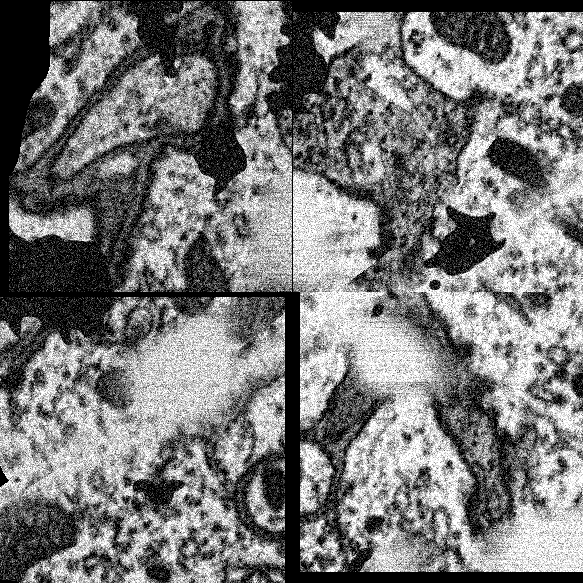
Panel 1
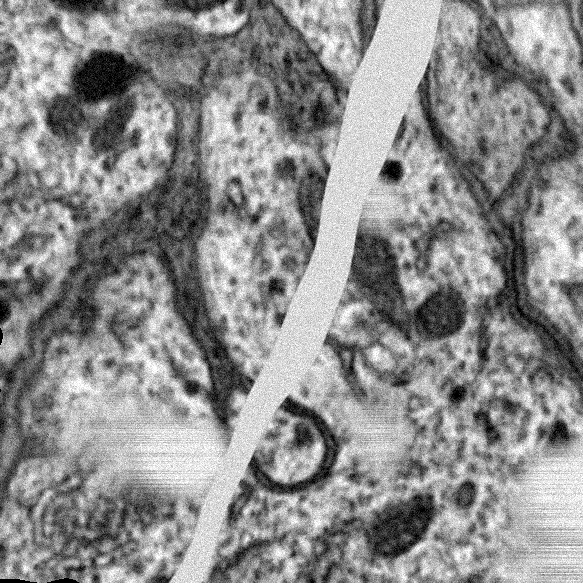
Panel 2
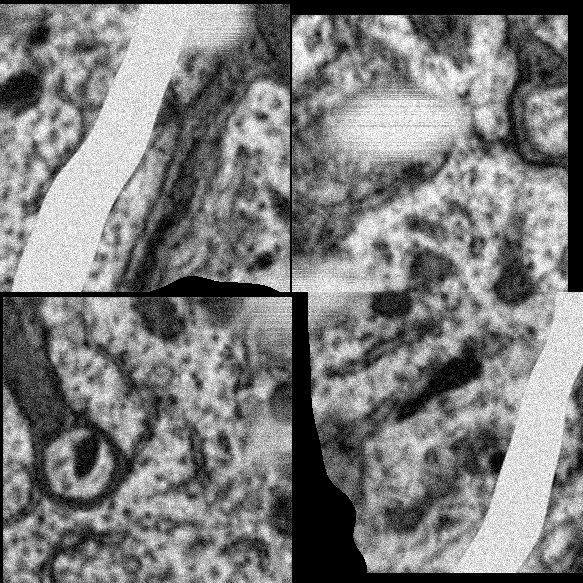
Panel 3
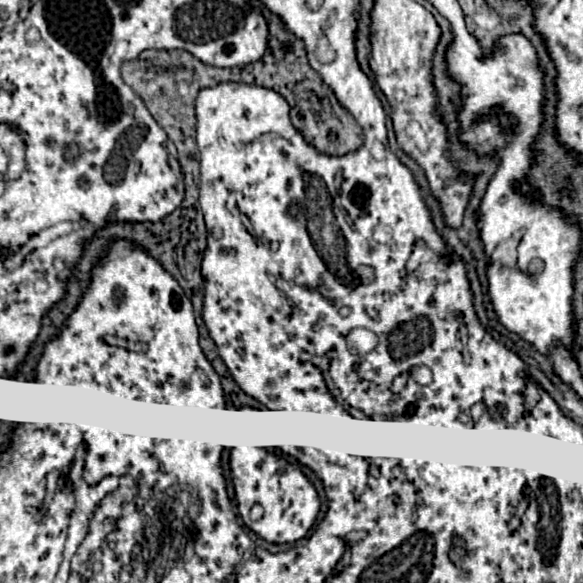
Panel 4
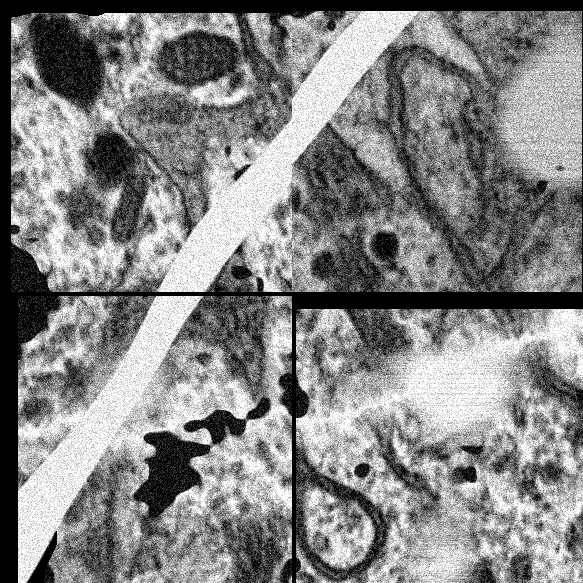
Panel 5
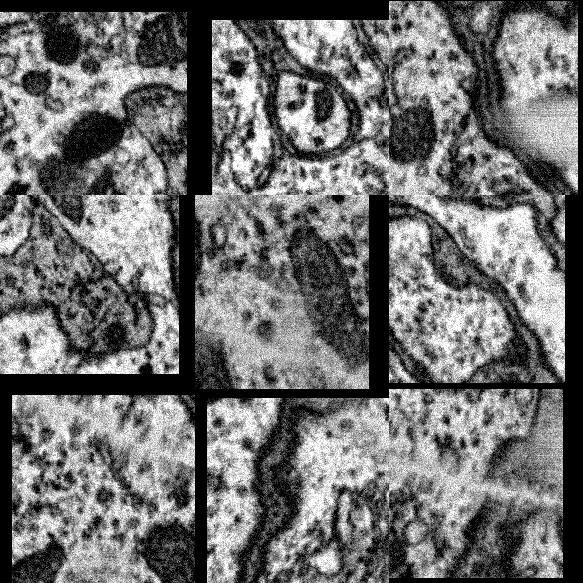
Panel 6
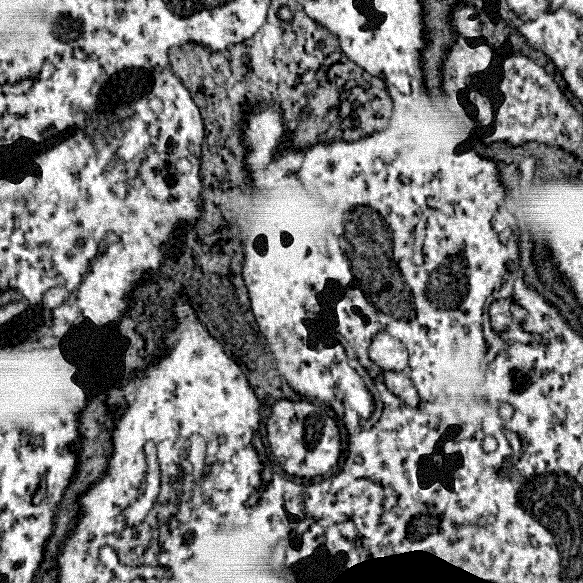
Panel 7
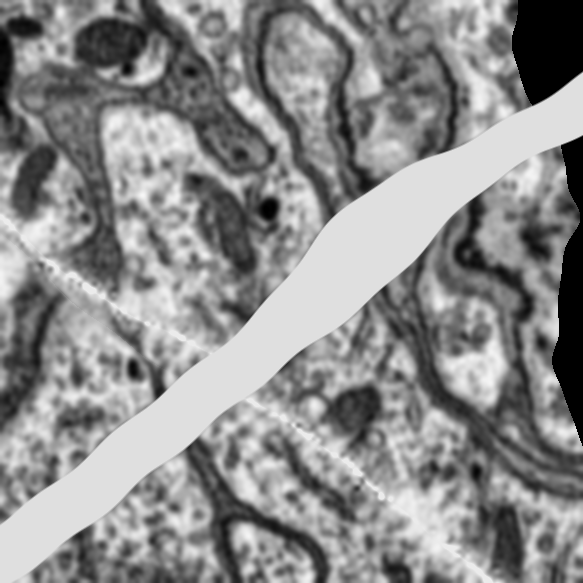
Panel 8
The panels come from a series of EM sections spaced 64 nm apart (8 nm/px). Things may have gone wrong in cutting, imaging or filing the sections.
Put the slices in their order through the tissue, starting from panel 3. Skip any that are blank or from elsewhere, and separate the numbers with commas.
3, 1, 7, 6, 2, 5, 4, 8

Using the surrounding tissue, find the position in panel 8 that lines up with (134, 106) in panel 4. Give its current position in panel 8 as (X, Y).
(38, 134)

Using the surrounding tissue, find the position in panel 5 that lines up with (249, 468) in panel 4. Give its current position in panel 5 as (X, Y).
(312, 503)

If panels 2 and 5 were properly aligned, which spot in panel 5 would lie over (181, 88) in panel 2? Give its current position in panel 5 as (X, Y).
(184, 166)

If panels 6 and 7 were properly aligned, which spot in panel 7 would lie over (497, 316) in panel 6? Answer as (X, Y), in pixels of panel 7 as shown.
(542, 89)

